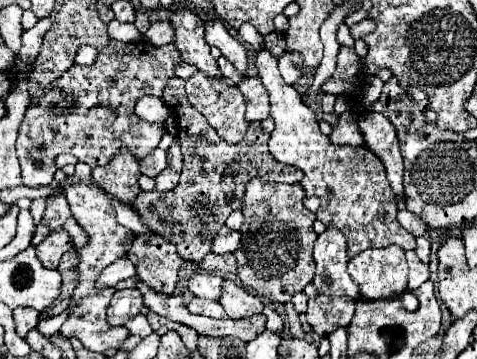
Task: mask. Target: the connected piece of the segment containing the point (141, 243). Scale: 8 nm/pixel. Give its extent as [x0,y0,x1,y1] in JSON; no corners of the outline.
[128,233,184,295]

